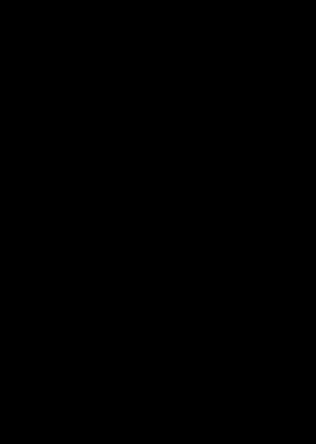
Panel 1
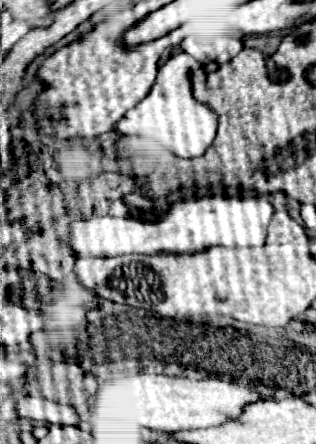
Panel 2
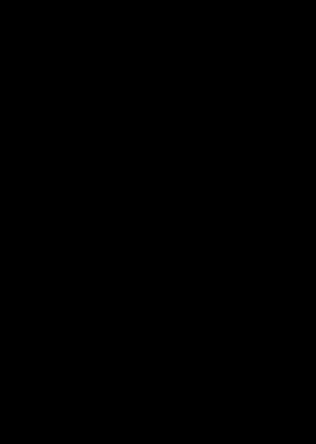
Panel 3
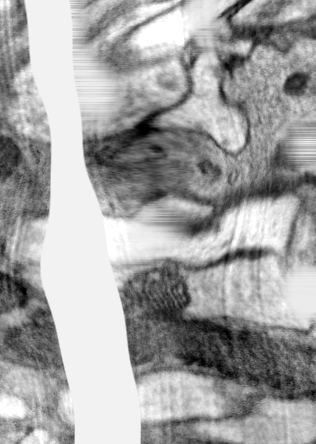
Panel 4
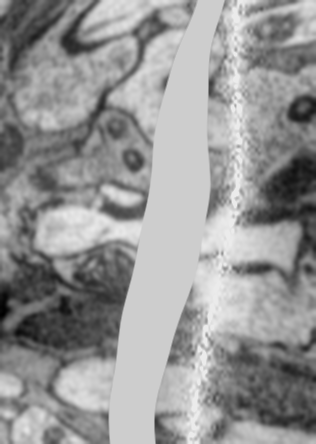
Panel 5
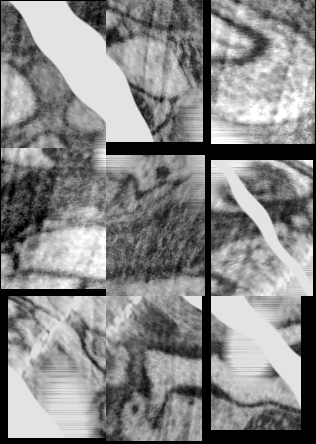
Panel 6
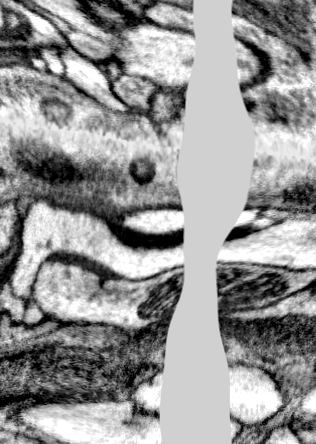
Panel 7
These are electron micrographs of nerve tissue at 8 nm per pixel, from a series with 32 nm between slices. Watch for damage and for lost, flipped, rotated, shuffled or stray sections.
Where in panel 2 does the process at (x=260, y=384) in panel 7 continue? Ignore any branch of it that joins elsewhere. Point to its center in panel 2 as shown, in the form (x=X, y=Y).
(x=152, y=401)

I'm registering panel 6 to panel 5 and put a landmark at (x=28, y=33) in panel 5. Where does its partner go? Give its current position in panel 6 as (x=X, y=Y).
(x=304, y=30)

